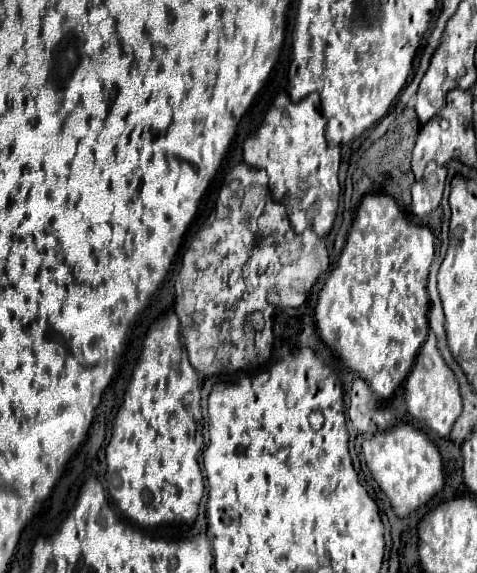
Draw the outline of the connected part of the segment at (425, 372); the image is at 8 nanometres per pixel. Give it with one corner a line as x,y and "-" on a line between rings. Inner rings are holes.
429,332
427,342
421,346
415,364
407,376
405,382
405,402
407,412
419,420
425,422
431,430
435,430
439,436
447,436
451,432
453,422
461,414
461,394
459,394
459,382
455,374
451,374
451,368
443,362
443,356
437,350
437,338
433,332

